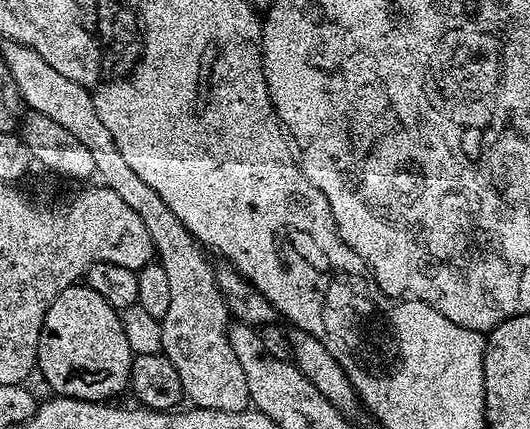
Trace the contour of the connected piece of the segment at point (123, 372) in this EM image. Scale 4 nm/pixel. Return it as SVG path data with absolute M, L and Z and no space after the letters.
M76 285L69 289L61 289L49 305L49 313L45 313L45 321L41 325L39 344L37 345L37 371L52 387L56 396L68 395L70 399L90 399L92 401L111 401L119 390L126 388L131 381L131 360L129 340L125 338L125 329L120 312L116 311L101 293L92 287Z

